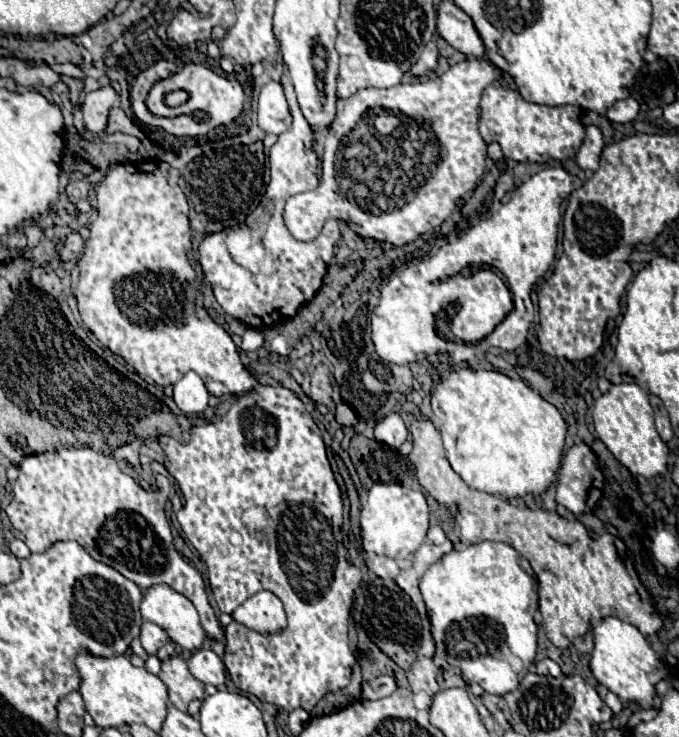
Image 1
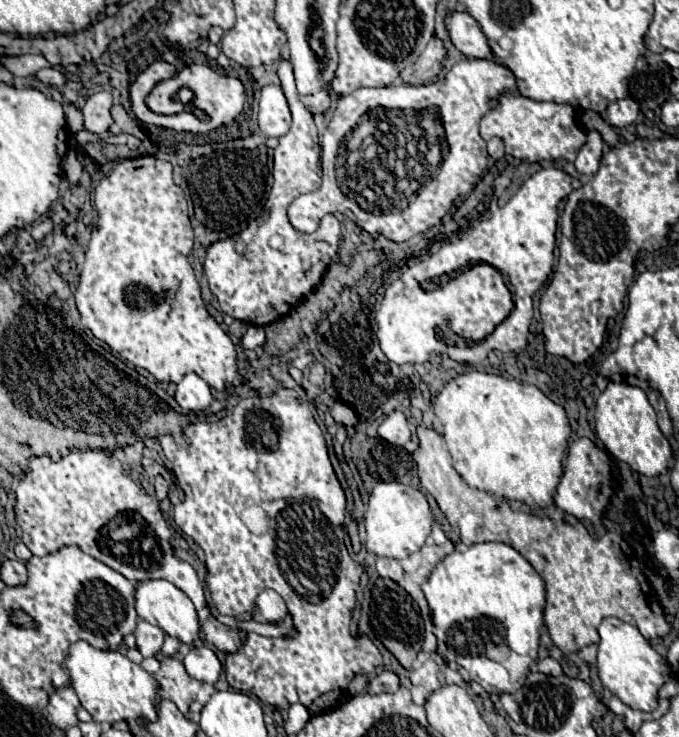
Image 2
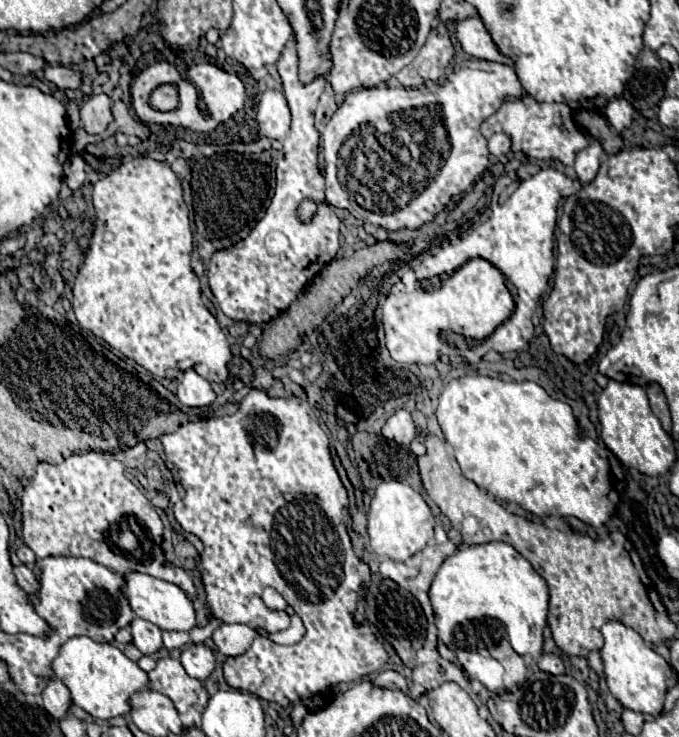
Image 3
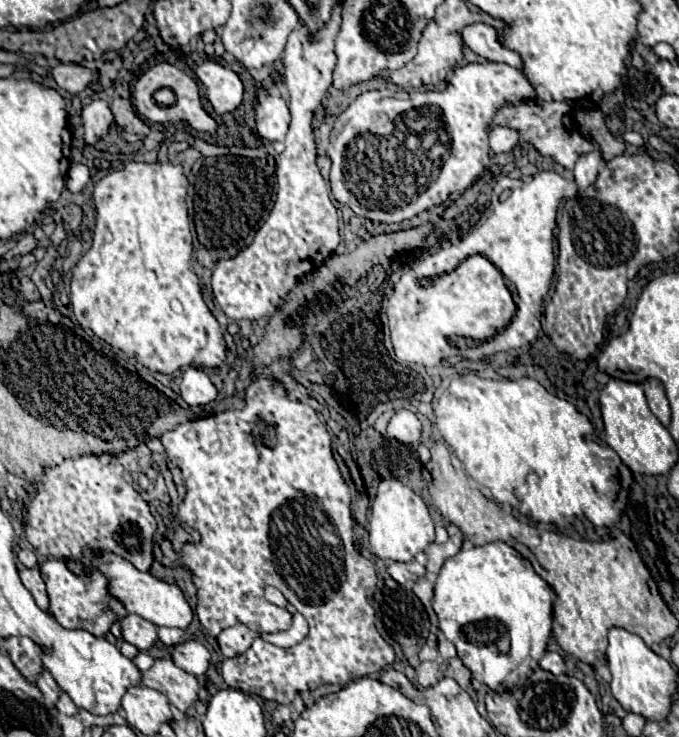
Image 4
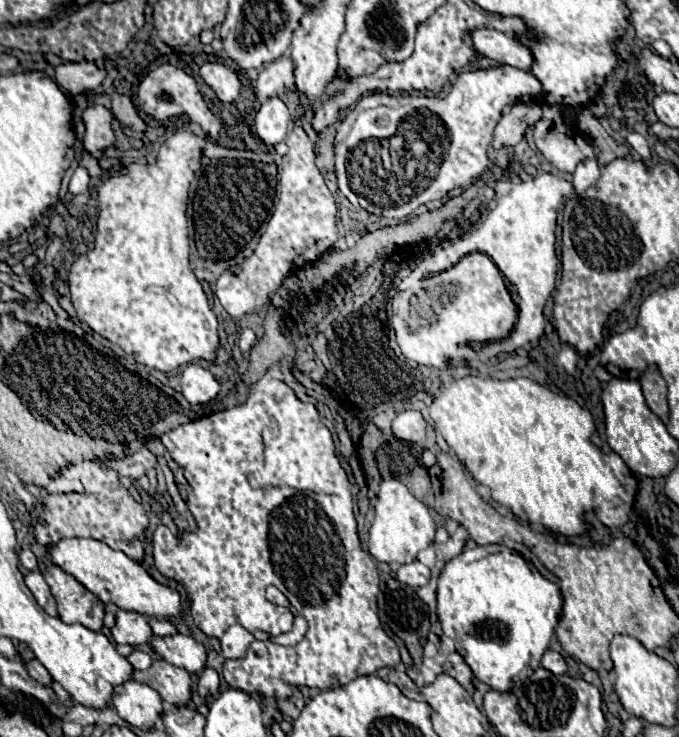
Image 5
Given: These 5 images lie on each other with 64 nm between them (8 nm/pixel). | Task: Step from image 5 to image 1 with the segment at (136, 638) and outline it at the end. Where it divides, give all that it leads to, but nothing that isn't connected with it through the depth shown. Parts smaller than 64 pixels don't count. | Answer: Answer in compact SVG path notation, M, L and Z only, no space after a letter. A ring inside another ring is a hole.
M142 622L140 642L142 642L142 648L146 650L146 654L152 656L152 654L158 652L160 646L164 646L168 642L168 634L160 626L156 626L152 622Z

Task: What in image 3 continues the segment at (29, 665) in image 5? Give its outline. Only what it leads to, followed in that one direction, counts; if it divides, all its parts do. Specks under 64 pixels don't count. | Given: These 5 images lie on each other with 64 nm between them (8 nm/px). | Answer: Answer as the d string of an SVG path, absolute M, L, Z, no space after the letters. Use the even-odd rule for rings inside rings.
M50 678L46 688L42 690L42 698L44 698L44 710L52 714L56 720L62 720L68 716L68 706L72 704L72 698L68 688L60 680Z

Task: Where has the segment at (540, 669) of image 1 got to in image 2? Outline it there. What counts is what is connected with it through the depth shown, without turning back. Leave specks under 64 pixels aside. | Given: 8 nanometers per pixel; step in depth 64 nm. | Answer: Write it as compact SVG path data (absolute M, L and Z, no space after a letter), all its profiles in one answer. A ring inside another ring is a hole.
M551 656L538 660L538 670L540 670L540 672L544 672L544 674L548 676L554 677L558 677L563 674L561 665Z

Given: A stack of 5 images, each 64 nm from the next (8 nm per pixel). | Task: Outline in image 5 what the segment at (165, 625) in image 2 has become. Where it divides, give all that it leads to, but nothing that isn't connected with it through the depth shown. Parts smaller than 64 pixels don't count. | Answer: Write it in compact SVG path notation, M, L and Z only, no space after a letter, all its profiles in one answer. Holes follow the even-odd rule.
M92 538L58 540L56 544L48 544L48 548L44 548L44 554L50 564L56 564L64 572L72 574L76 580L80 580L80 584L84 584L92 594L96 594L104 604L112 602L122 610L132 610L138 614L156 616L156 618L170 620L170 622L182 616L180 596L176 590L158 584L138 562L134 562L120 550L108 548L108 544L100 540L92 540Z

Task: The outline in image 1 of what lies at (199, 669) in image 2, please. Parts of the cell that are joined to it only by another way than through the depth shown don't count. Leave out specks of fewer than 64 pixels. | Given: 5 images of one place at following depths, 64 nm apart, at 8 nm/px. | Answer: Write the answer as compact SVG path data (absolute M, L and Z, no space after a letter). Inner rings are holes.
M198 648L192 652L192 656L186 660L190 674L204 682L212 684L216 688L224 688L226 674L224 674L224 662L210 650L210 648Z

